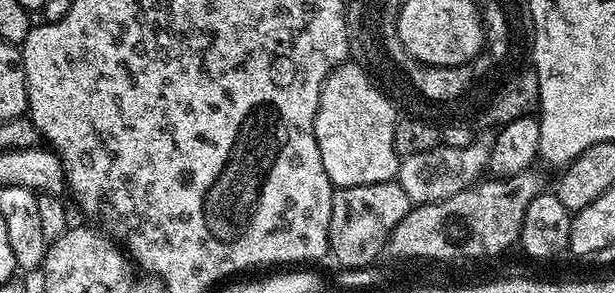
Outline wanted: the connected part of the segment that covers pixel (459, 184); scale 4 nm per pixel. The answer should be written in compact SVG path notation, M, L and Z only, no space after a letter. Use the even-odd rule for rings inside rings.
M473 140L471 147L447 147L439 144L431 151L419 151L415 155L400 158L395 179L403 191L407 191L409 202L413 205L439 203L443 199L451 199L451 195L459 195L459 191L482 180L489 167L490 146L481 141Z

